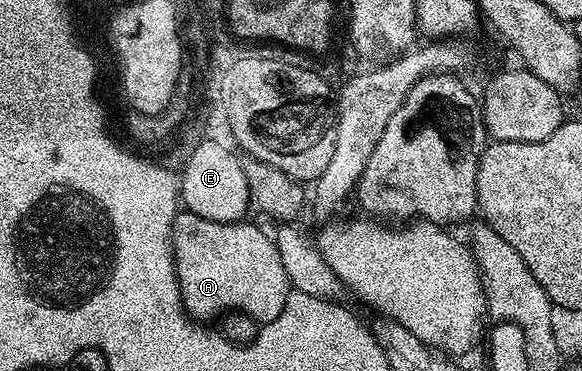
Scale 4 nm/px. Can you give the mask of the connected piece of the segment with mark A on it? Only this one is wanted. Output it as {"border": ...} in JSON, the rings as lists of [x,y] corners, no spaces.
{"border":[[[180,212],[174,217],[170,247],[174,253],[182,306],[191,319],[206,324],[209,318],[237,312],[265,324],[284,312],[286,298],[292,289],[290,277],[284,272],[284,260],[280,260],[273,237],[253,226],[250,220],[213,222]]]}

